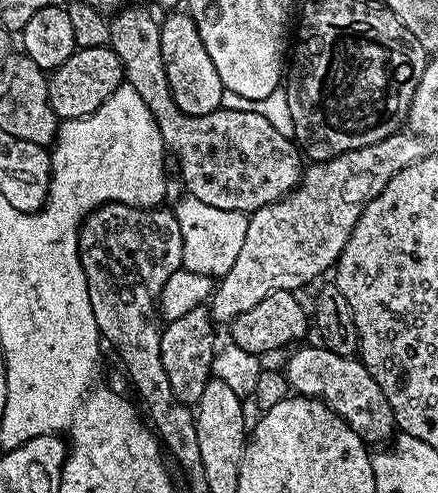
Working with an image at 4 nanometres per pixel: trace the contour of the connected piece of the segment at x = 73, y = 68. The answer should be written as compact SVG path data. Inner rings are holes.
M108 45L97 48L83 48L74 51L63 65L48 76L49 104L58 120L82 119L99 109L111 93L115 93L126 82L124 65Z

